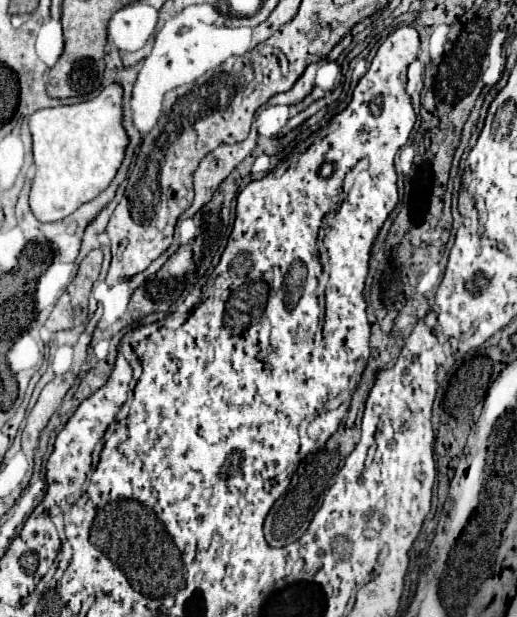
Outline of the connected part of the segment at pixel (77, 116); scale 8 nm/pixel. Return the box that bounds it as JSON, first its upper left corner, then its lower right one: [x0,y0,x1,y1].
[29,86,127,222]

